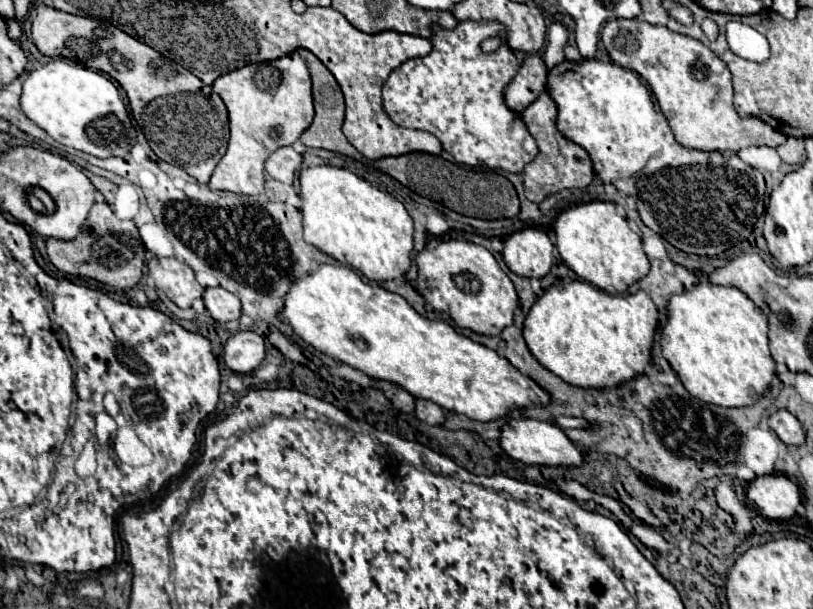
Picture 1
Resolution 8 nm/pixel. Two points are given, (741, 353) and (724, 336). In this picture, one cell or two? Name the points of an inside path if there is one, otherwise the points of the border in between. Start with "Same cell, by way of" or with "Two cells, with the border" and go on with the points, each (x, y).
Same cell, by way of (736, 340)

